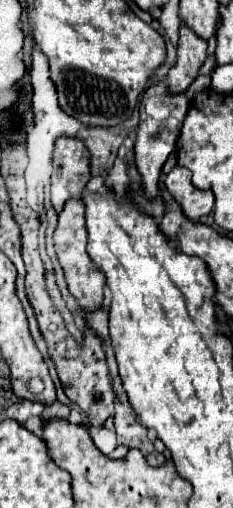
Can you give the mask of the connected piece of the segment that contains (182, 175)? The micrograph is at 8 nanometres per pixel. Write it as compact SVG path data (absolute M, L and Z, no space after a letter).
M175 166L165 178L165 186L171 192L171 196L177 200L177 204L183 208L187 218L197 220L213 210L211 190L195 188L191 182L191 172L187 168Z

